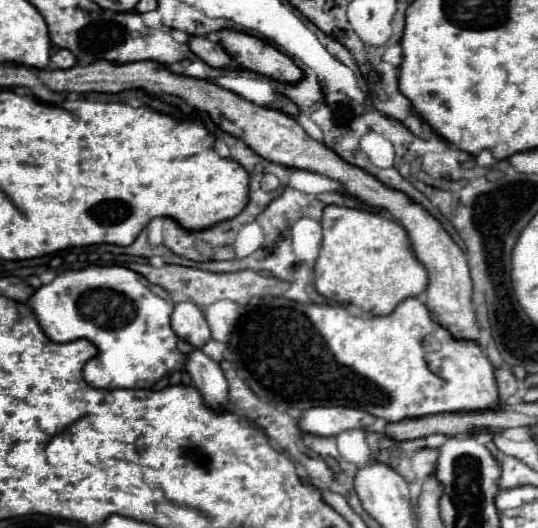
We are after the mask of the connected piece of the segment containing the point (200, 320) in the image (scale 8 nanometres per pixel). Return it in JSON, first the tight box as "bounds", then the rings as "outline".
{"bounds":[172,301,212,349],"outline":[[[182,301],[174,307],[172,329],[180,339],[184,339],[196,349],[204,347],[212,339],[204,313],[192,301]]]}

